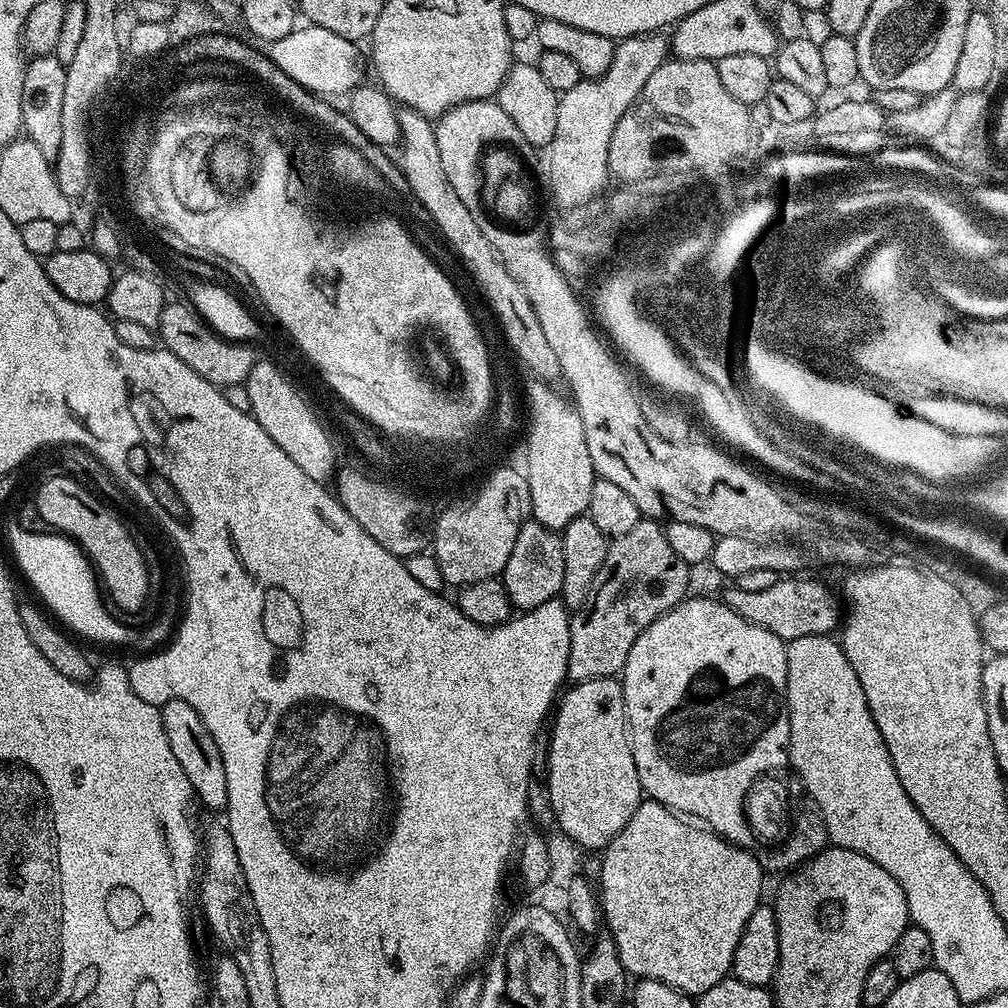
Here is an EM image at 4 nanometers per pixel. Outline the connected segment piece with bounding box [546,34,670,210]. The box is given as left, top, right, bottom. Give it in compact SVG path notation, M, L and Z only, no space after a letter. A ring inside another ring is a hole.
M645 34L642 36L626 36L616 44L614 58L610 66L598 77L582 78L578 86L559 93L558 96L558 123L554 129L554 138L546 149L546 184L552 190L552 196L561 204L561 209L579 206L605 191L604 183L610 180L608 171L608 151L610 150L610 138L614 134L614 126L622 118L622 114L638 98L642 86L662 66L670 56L670 40L664 34Z

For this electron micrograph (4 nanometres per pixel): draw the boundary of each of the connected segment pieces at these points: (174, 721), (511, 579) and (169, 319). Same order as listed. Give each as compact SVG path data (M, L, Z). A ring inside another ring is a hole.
M171 698L159 705L162 726L166 730L166 742L170 742L170 750L174 750L174 758L178 758L178 766L182 766L182 774L190 782L195 799L200 800L208 808L228 807L228 791L226 790L226 766L222 766L222 754L218 754L218 746L214 746L214 738L210 738L210 730L198 718L198 714L188 703Z
M525 520L514 541L514 554L510 554L510 562L506 562L502 573L502 583L508 591L513 609L525 613L542 606L542 602L557 599L562 590L563 569L560 532L542 526L537 520Z
M187 302L165 303L158 329L158 340L174 358L182 358L194 374L206 378L212 384L244 384L250 370L256 365L257 353L251 352L249 345L235 340L225 340L198 314L198 310Z

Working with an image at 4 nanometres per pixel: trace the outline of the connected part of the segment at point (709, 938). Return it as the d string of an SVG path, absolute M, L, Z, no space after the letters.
M641 799L638 810L634 810L630 822L626 822L626 826L622 826L622 830L608 843L608 847L603 849L602 855L599 857L601 860L598 904L602 909L602 920L606 925L606 930L612 935L618 946L618 958L622 962L625 973L629 977L641 980L666 982L666 986L677 988L680 992L685 992L693 998L710 990L710 986L725 980L732 970L732 959L734 958L734 950L738 946L738 938L742 934L746 922L750 922L750 914L754 914L754 910L761 907L762 904L760 895L764 892L766 873L761 868L759 859L755 855L751 856L752 854L749 849L736 847L729 840L724 840L707 827L689 822L683 815L662 806L656 800Z

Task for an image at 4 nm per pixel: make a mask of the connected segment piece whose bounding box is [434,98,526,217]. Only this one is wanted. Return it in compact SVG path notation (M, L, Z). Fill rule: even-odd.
M492 98L471 100L454 106L435 121L434 127L438 154L442 157L442 170L450 181L450 187L458 193L458 198L462 198L466 210L478 217L475 164L480 145L488 140L515 140L517 146L526 146L525 139L518 131L518 126L506 115L506 110L502 110L502 106Z

